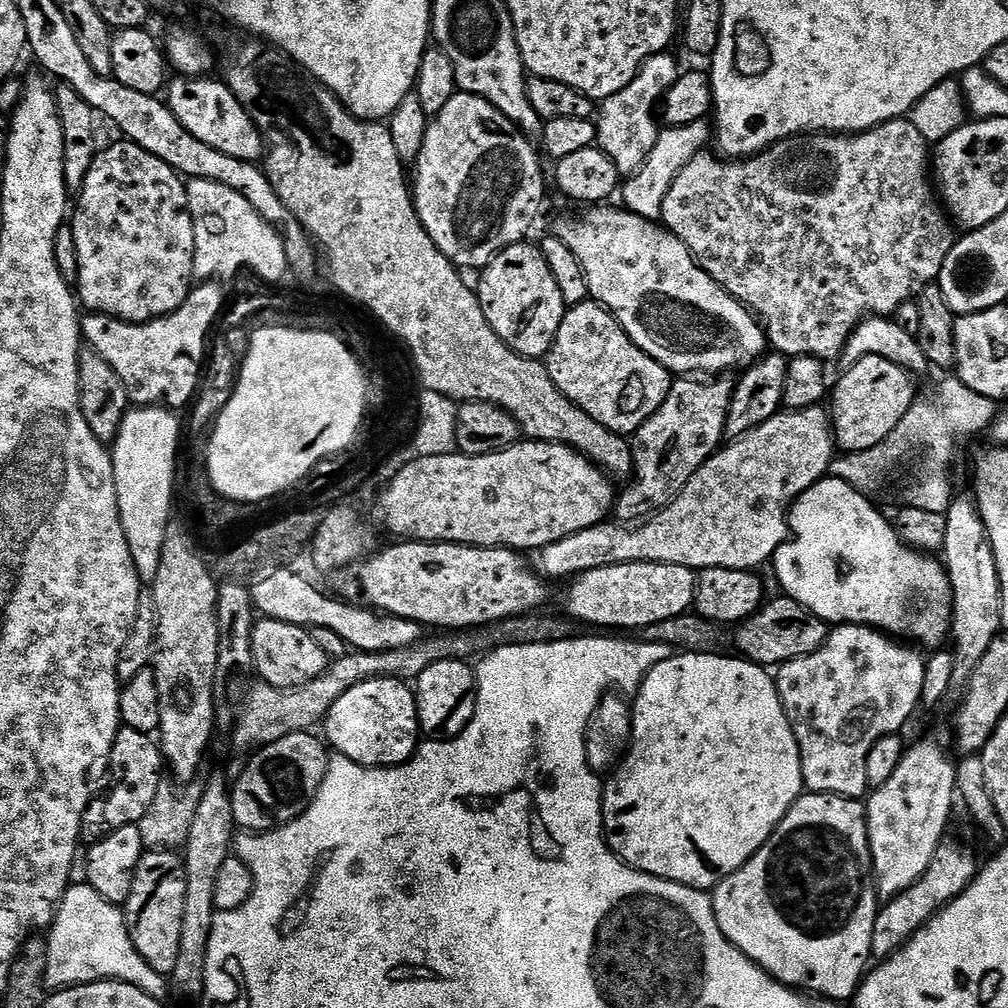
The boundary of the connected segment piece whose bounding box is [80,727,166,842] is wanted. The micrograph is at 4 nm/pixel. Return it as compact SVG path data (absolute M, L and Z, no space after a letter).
M121 727L112 747L110 765L112 764L112 785L93 799L84 811L80 835L85 841L105 840L114 830L122 830L122 826L139 825L142 814L150 810L150 802L154 802L154 794L158 794L158 786L162 783L166 765L160 745L147 732L139 732L133 728Z

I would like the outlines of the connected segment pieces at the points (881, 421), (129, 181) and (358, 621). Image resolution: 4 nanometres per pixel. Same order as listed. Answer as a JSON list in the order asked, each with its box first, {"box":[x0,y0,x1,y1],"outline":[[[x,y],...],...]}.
[{"box":[830,354,918,454],"outline":[[[871,354],[861,355],[857,360],[860,361],[837,384],[835,381],[830,392],[830,419],[834,444],[844,454],[865,452],[878,446],[878,442],[885,440],[890,434],[890,430],[894,430],[894,426],[898,426],[898,422],[902,422],[902,414],[906,414],[906,410],[910,410],[912,403],[918,399],[918,392],[912,385],[914,376],[908,369],[898,366],[886,358]]]},{"box":[70,142,194,324],"outline":[[[129,142],[112,144],[108,149],[97,151],[94,162],[90,166],[90,174],[86,174],[86,182],[75,197],[74,207],[70,212],[70,227],[74,234],[74,246],[78,246],[78,274],[74,281],[75,291],[81,305],[88,307],[89,313],[98,316],[113,316],[116,320],[125,320],[131,324],[145,324],[177,312],[186,302],[194,287],[194,222],[188,209],[188,189],[181,174],[154,154],[148,153],[140,145]]]},{"box":[250,567,426,652],"outline":[[[291,567],[278,570],[278,574],[270,574],[270,578],[262,578],[257,584],[251,585],[250,591],[252,603],[255,611],[261,617],[269,620],[277,620],[278,622],[290,622],[299,628],[329,628],[334,630],[334,634],[338,634],[338,638],[342,638],[348,643],[349,649],[357,652],[385,652],[386,650],[398,650],[402,646],[410,646],[418,643],[426,636],[425,629],[418,622],[407,620],[406,618],[398,618],[397,616],[389,616],[381,614],[367,606],[361,606],[356,602],[345,602],[343,599],[335,598],[331,600],[324,592],[319,592],[310,581],[298,573],[292,572]]]}]

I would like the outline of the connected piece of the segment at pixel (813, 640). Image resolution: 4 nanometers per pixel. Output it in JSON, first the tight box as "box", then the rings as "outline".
{"box":[735,594,830,666],"outline":[[[780,594],[777,600],[771,600],[748,619],[735,625],[735,651],[743,659],[761,666],[779,666],[794,658],[814,654],[824,645],[830,631],[827,620],[818,618],[809,608],[804,608],[787,594]]]}

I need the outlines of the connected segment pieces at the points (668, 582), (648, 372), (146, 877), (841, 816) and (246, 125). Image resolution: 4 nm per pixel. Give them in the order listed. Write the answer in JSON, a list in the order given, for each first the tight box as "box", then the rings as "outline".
[{"box":[562,560,697,630],"outline":[[[649,560],[591,568],[569,583],[572,585],[564,596],[562,612],[577,625],[593,624],[596,630],[643,630],[646,626],[666,622],[666,618],[685,615],[696,603],[696,578],[697,573],[686,566]]]},{"box":[546,302,673,434],"outline":[[[595,302],[573,304],[565,311],[562,322],[558,326],[558,334],[552,343],[552,351],[546,357],[550,378],[590,418],[594,418],[602,426],[612,432],[635,434],[645,422],[662,406],[666,394],[672,389],[673,377],[668,369],[662,367],[654,358],[650,358],[622,330],[608,309]]]},{"box":[123,850,186,978],"outline":[[[148,850],[136,867],[134,886],[128,903],[123,905],[128,933],[138,950],[141,961],[166,978],[178,963],[178,946],[181,941],[183,906],[186,899],[186,870],[184,858],[176,850]]]},{"box":[711,792,878,1002],"outline":[[[814,792],[801,795],[799,800],[782,818],[780,825],[774,830],[772,837],[758,849],[753,856],[734,874],[730,874],[711,893],[714,914],[718,918],[718,926],[722,934],[746,958],[750,958],[758,967],[773,976],[782,984],[787,984],[793,990],[803,990],[820,998],[837,1002],[851,1001],[860,988],[860,982],[869,967],[868,960],[873,959],[872,939],[874,938],[874,918],[878,911],[878,893],[872,874],[872,855],[870,854],[870,838],[868,837],[868,814],[865,805],[860,800],[852,800],[848,796],[831,796],[828,792]]]},{"box":[166,74,266,161],"outline":[[[183,74],[175,77],[177,80],[167,87],[166,102],[178,118],[180,124],[204,142],[206,146],[214,146],[214,150],[222,150],[222,154],[230,154],[230,158],[259,161],[265,155],[266,145],[264,135],[258,126],[246,114],[242,102],[234,98],[223,79],[208,80],[212,78],[197,78]]]}]

